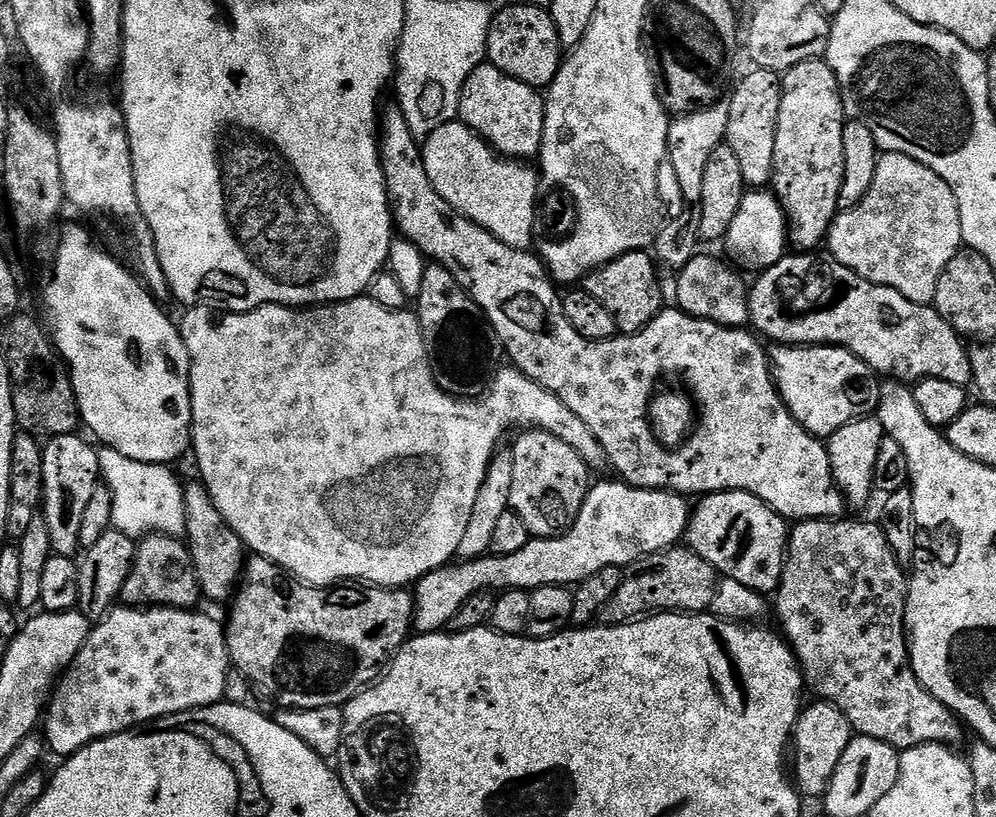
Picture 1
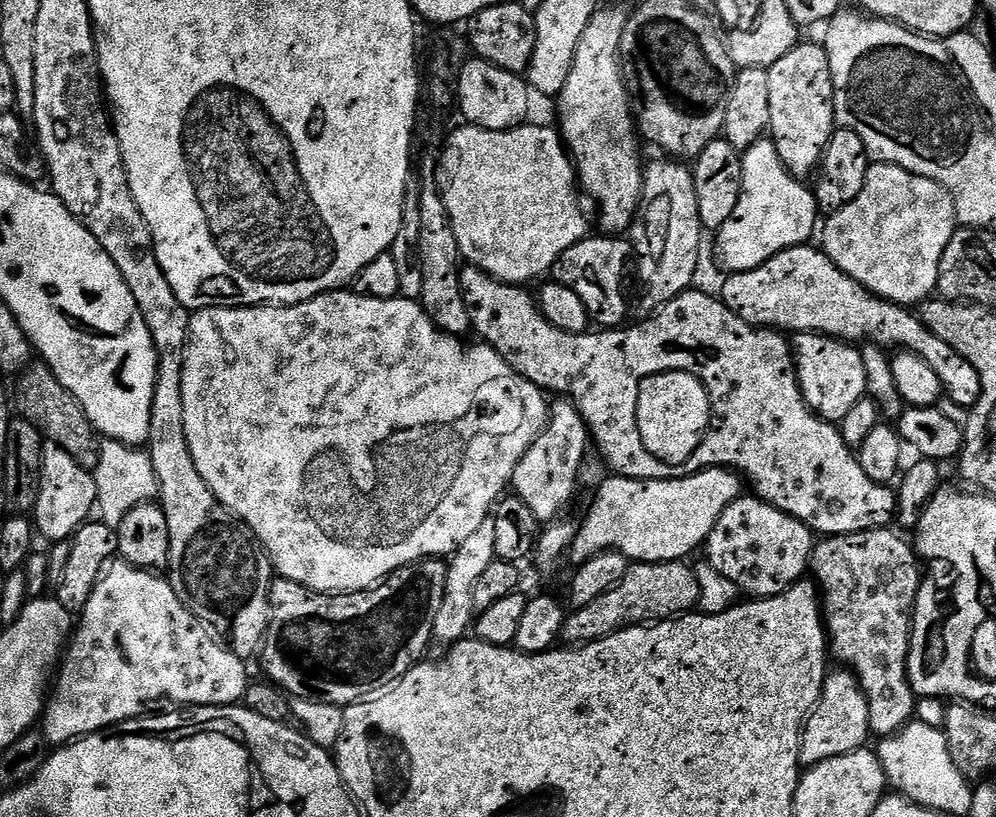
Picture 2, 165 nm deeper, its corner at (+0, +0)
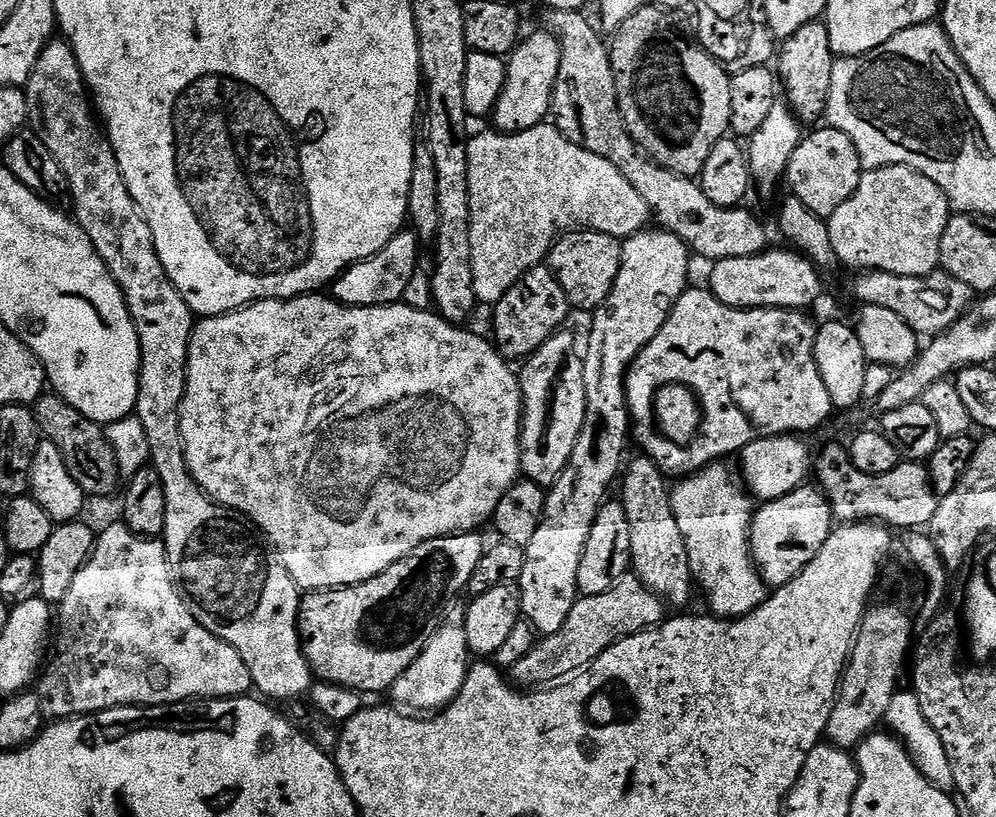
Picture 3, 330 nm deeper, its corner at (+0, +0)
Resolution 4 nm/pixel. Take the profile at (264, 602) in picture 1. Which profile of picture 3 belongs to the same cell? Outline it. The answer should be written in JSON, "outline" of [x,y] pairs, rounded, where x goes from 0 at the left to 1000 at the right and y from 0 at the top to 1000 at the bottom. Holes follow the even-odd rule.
{"outline":[[[481,650],[459,651],[456,656],[436,659],[432,663],[424,663],[415,676],[408,678],[408,683],[396,688],[396,693],[392,693],[387,700],[371,707],[367,712],[352,715],[349,720],[310,723],[301,737],[301,789],[305,797],[307,810],[314,820],[316,831],[326,837],[338,837],[344,842],[351,842],[354,847],[362,849],[368,849],[368,847],[389,848],[393,843],[394,836],[420,805],[420,800],[424,800],[428,786],[432,786],[432,781],[440,771],[442,760],[446,756],[446,750],[450,748],[455,736],[461,731],[458,728],[469,721],[472,707],[476,703],[476,696],[480,694],[480,687],[484,684],[488,670],[488,662],[482,655]]]}

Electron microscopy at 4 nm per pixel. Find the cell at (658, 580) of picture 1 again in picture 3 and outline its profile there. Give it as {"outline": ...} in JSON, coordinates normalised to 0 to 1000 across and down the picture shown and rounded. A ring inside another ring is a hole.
{"outline":[[[637,703],[620,707],[608,727],[582,729],[568,761],[556,776],[539,782],[528,805],[516,810],[512,832],[522,845],[545,845],[557,840],[595,813],[614,788],[624,781],[666,764],[669,741]]]}

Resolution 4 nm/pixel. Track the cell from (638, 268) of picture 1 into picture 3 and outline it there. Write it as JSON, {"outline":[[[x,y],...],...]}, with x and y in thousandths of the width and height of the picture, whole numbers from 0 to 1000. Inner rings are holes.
{"outline":[[[571,282],[554,300],[548,322],[564,355],[568,355],[568,365],[575,378],[583,377],[587,384],[593,384],[610,371],[622,329],[622,301],[623,295],[617,289],[589,282]]]}

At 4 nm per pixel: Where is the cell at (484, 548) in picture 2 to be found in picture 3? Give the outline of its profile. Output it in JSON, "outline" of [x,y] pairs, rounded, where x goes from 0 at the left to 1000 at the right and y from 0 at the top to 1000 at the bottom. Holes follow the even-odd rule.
{"outline":[[[455,738],[446,750],[440,771],[428,786],[424,800],[416,812],[394,836],[392,843],[393,860],[402,869],[413,869],[418,874],[434,874],[444,867],[449,867],[454,856],[464,845],[470,829],[472,799],[468,786],[467,741]]]}

